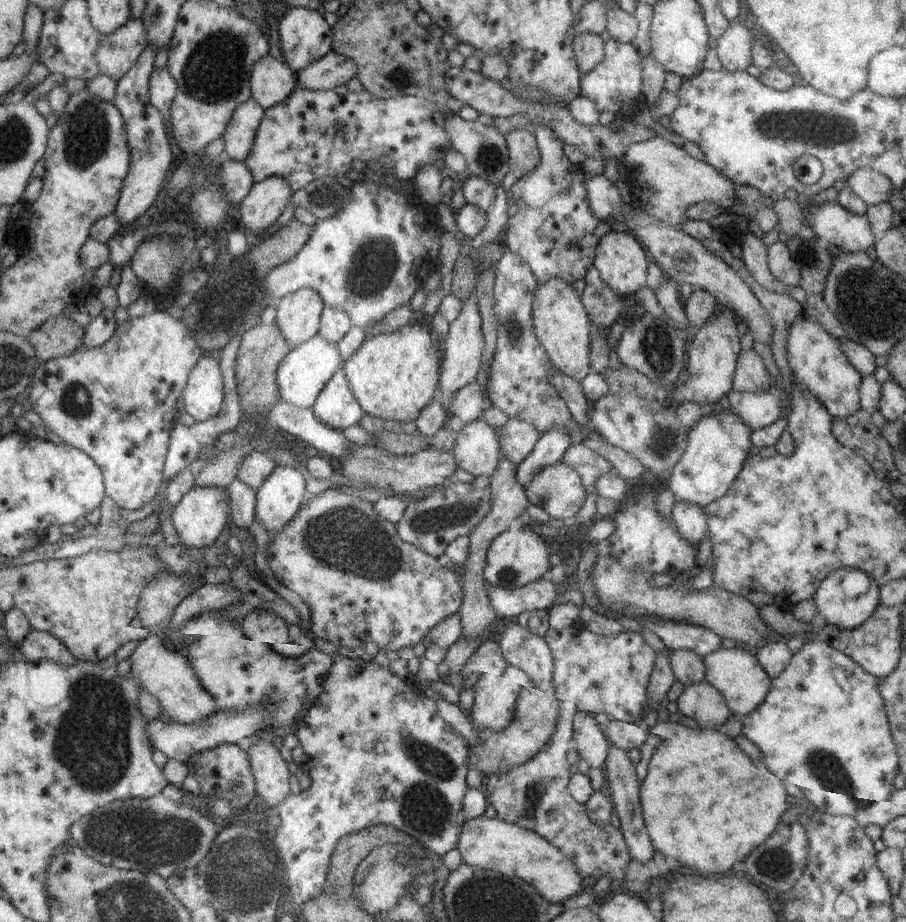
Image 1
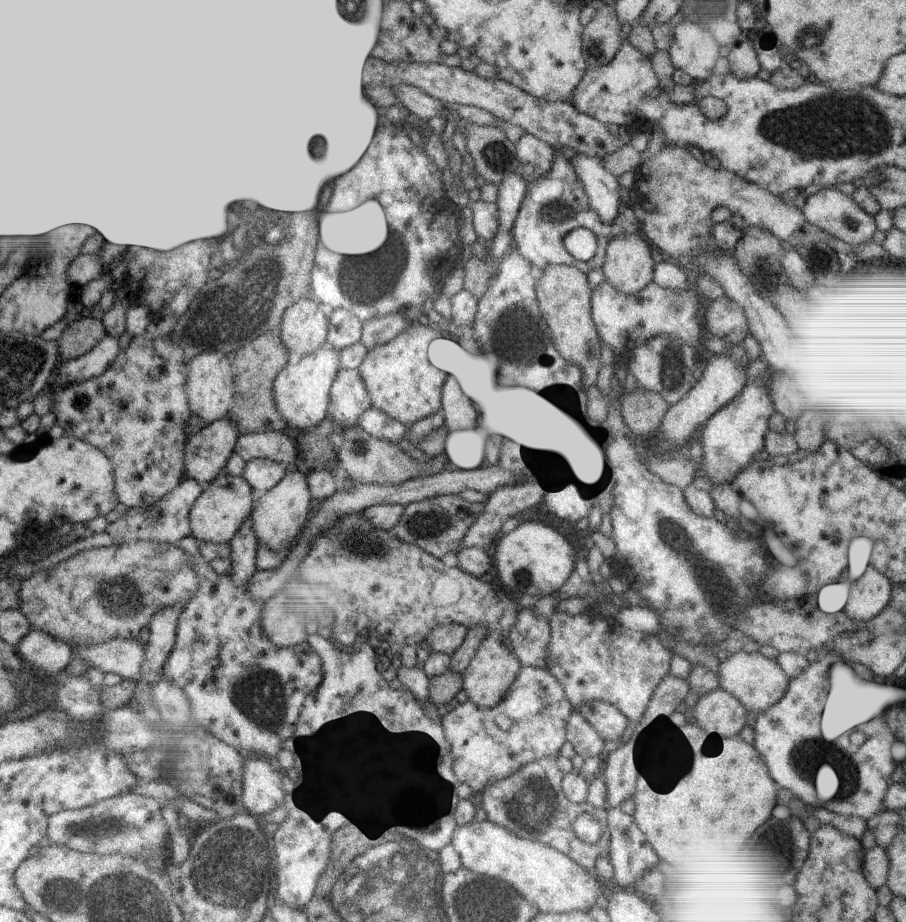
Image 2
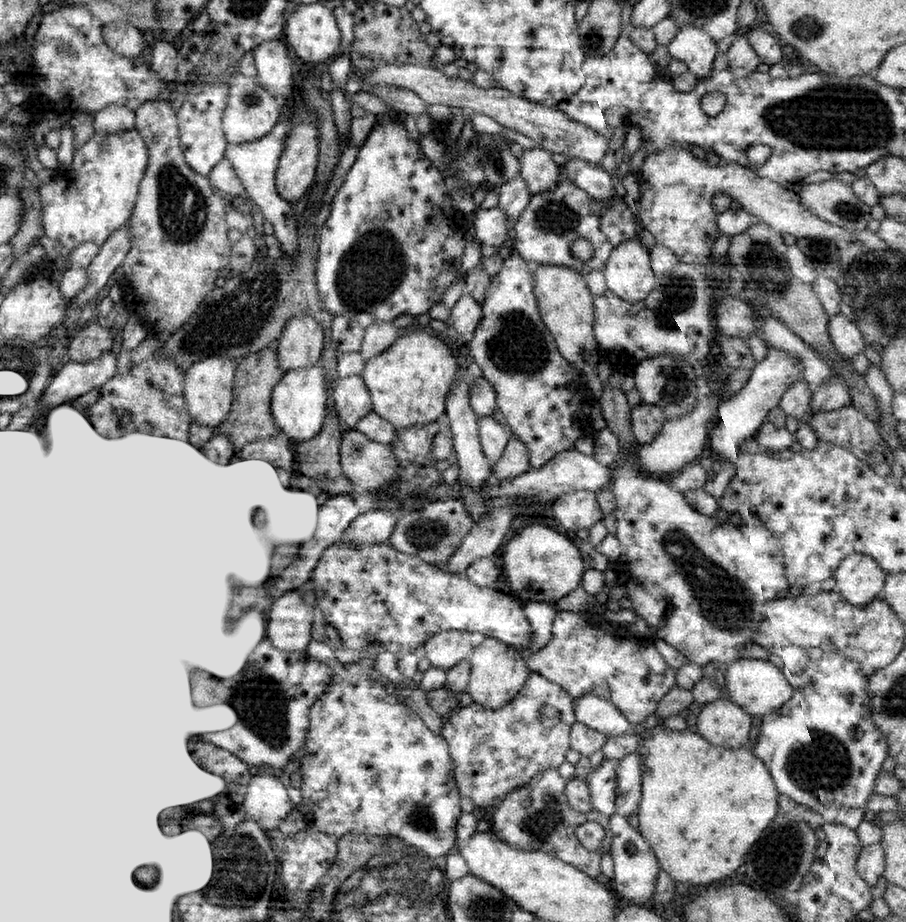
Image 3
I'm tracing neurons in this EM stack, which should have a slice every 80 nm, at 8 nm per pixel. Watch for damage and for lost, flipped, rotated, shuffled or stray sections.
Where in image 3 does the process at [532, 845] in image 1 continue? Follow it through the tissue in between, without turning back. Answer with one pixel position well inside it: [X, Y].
[544, 887]

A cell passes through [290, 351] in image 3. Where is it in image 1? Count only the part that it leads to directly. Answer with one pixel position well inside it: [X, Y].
[299, 315]

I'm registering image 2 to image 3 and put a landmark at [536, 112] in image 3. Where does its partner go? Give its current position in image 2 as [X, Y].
[534, 104]

